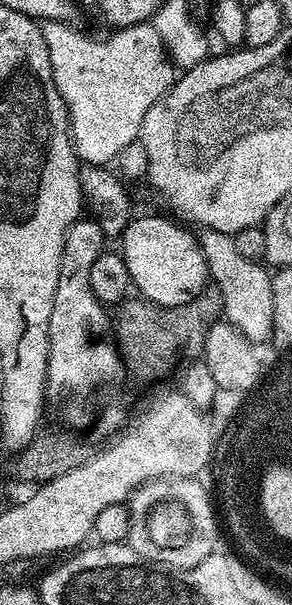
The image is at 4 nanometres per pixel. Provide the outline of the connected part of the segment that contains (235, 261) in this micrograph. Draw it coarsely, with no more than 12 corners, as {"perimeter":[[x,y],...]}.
{"perimeter":[[230,233],[197,240],[223,317],[248,341],[275,329],[272,274]]}

